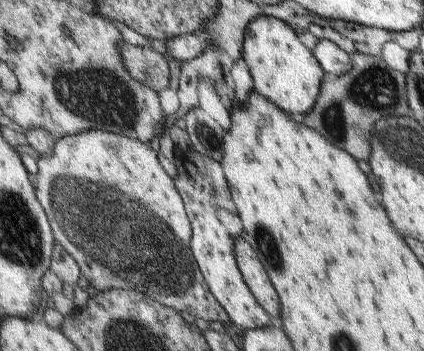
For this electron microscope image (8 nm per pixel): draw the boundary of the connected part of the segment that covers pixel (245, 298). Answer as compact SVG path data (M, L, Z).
M175 146L173 184L180 192L184 211L192 224L191 249L193 258L212 295L225 309L231 322L243 329L260 329L272 322L263 312L251 291L241 278L233 252L234 238L243 236L243 225L233 204L228 184L223 176L220 163L211 157L200 155L192 146Z

